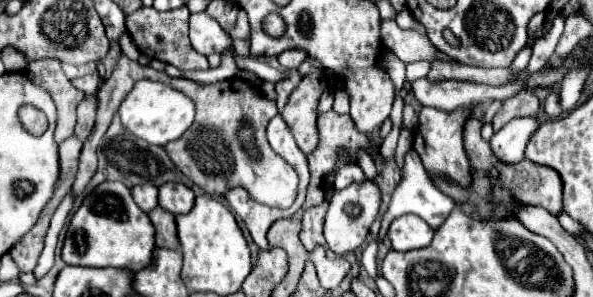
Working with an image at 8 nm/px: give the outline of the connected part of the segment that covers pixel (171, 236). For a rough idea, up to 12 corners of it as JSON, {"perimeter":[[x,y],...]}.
{"perimeter":[[163,208],[149,214],[159,248],[179,250],[175,216]]}

